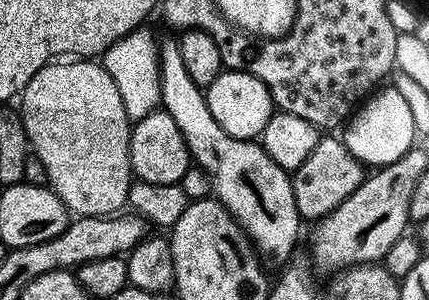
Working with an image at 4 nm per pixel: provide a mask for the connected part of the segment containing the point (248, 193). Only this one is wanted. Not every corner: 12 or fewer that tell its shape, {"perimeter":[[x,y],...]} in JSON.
{"perimeter":[[174,36],[162,108],[268,270],[296,252],[292,174],[215,122]]}

